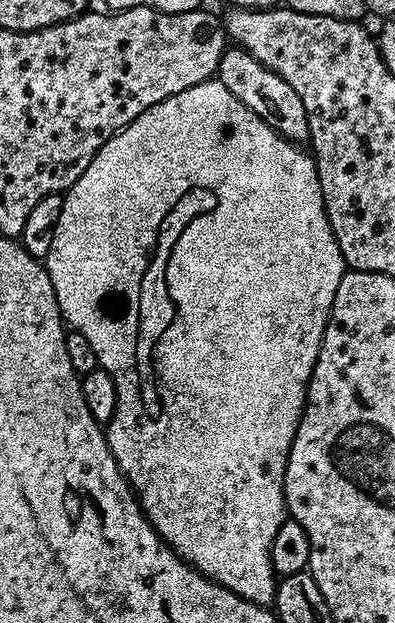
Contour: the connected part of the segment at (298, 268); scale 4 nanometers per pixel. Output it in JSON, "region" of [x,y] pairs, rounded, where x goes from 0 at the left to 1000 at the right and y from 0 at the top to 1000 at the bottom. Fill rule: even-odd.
{"region":[[[494,125],[476,127],[456,135],[453,140],[435,141],[430,148],[413,154],[400,154],[395,161],[377,164],[357,177],[337,181],[296,210],[276,215],[276,222],[266,222],[261,233],[210,262],[208,273],[190,281],[185,292],[175,297],[170,307],[157,310],[154,319],[147,323],[154,331],[154,343],[139,358],[134,395],[124,401],[114,419],[119,438],[134,453],[134,472],[149,486],[149,502],[187,531],[215,536],[215,543],[225,543],[225,555],[235,555],[235,568],[246,568],[251,589],[281,602],[286,613],[296,620],[296,658],[286,665],[281,676],[266,684],[271,714],[296,742],[296,748],[311,756],[311,762],[322,766],[322,774],[332,778],[352,811],[359,812],[365,825],[372,827],[372,836],[390,844],[397,859],[458,897],[471,899],[486,912],[501,912],[504,918],[524,926],[527,931],[539,931],[544,936],[570,941],[582,950],[600,953],[610,960],[668,973],[684,971],[699,957],[701,920],[694,909],[686,907],[691,864],[719,835],[729,833],[732,828],[727,806],[716,799],[716,762],[727,753],[727,730],[757,682],[757,671],[765,668],[777,647],[777,616],[787,612],[792,587],[803,581],[803,568],[818,554],[818,538],[843,491],[843,478],[853,472],[853,459],[863,459],[863,446],[873,435],[868,409],[853,395],[848,377],[828,355],[828,339],[808,323],[800,284],[790,278],[785,283],[767,270],[775,268],[759,266],[749,258],[734,257],[729,250],[704,244],[699,238],[689,238],[666,213],[628,193],[613,177],[580,164],[580,157],[547,138],[542,127],[524,125],[524,128],[504,130],[494,130]]]}

